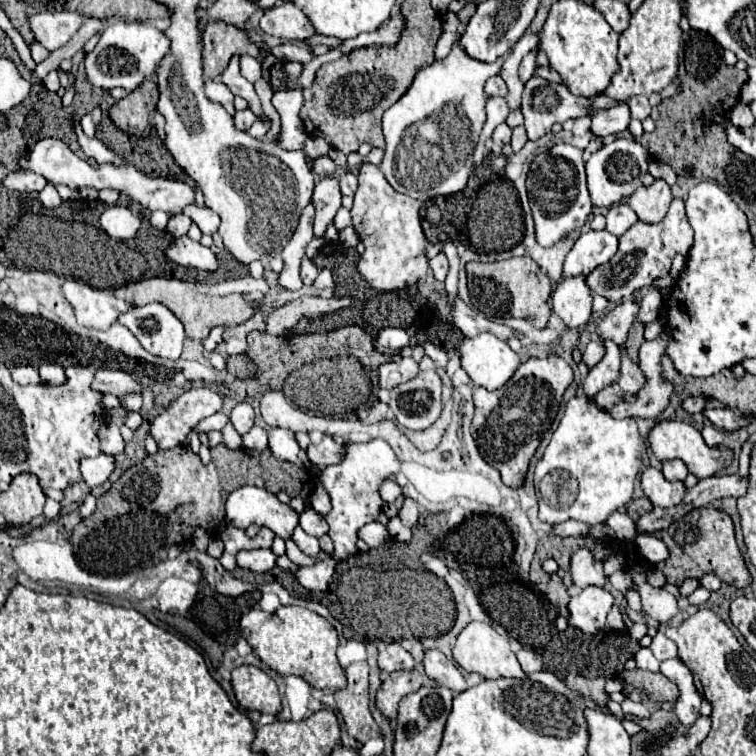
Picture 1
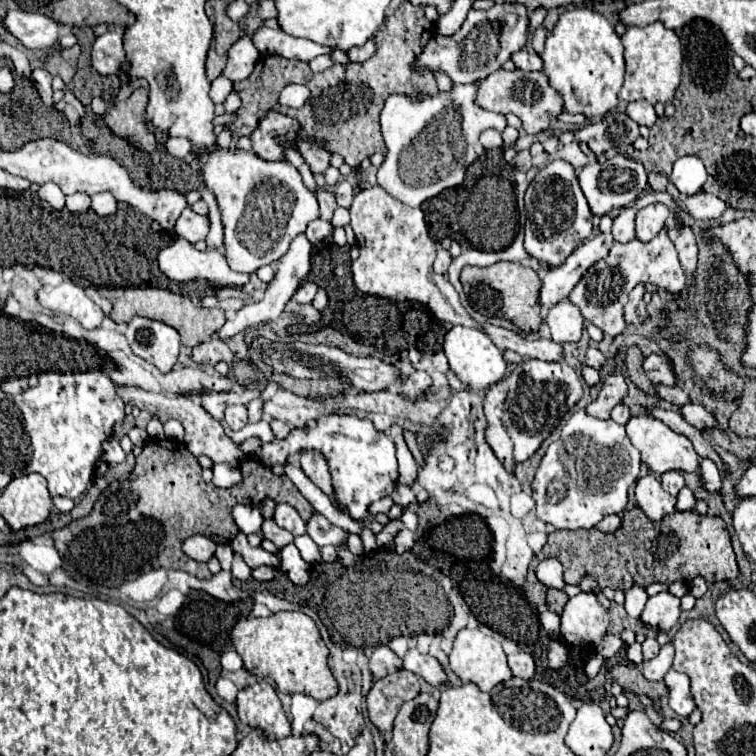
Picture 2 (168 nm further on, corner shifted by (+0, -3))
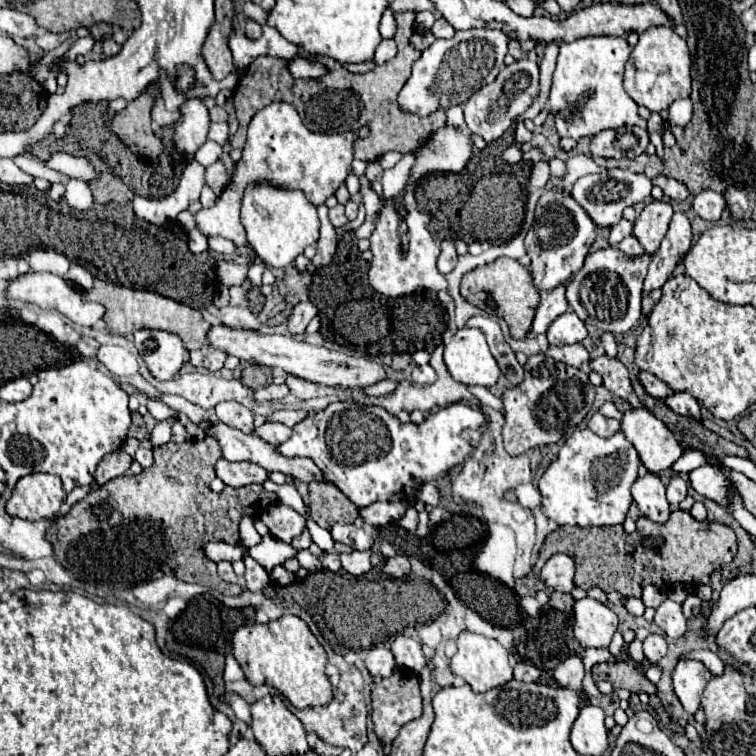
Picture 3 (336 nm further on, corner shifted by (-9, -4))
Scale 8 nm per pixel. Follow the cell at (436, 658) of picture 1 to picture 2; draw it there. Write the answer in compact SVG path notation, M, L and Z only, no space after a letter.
M409 650L405 656L403 656L403 668L405 670L411 670L413 674L421 676L425 682L433 684L433 686L439 686L439 684L447 684L449 678L443 670L443 666L439 664L437 658L429 656L429 654L421 654L419 650Z

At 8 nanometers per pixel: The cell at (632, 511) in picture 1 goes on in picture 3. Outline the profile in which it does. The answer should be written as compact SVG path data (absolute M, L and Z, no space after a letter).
M672 511L666 523L654 523L646 517L636 521L636 531L630 535L620 525L604 527L558 527L552 531L540 549L540 559L532 569L530 579L536 579L542 565L554 553L568 553L576 563L576 587L588 591L600 587L604 593L616 589L620 595L640 597L644 585L656 585L668 591L674 583L688 587L706 585L712 571L724 567L736 555L736 535L720 523L698 523L688 511Z

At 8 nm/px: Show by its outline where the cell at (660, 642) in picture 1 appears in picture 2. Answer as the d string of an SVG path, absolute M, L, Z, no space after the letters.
M647 636L647 640L643 642L643 658L651 660L659 654L659 650L661 650L661 644L653 636Z

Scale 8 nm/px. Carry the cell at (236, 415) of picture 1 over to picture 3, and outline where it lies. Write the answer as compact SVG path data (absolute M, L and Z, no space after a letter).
M224 401L214 407L214 415L218 421L222 421L228 427L240 429L242 433L252 433L254 423L252 423L252 411L244 407L238 401Z

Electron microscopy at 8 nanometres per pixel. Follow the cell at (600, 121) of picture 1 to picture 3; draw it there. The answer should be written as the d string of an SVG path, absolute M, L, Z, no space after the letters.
M622 127L622 129L608 129L598 133L592 139L592 155L604 159L622 159L622 157L636 157L646 151L650 139L648 133L640 127Z

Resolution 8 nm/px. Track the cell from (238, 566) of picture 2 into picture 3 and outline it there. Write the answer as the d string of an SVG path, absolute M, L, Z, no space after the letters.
M246 555L244 557L244 563L246 563L246 573L244 573L244 587L248 591L262 591L268 583L270 583L270 577L268 573L250 557Z

